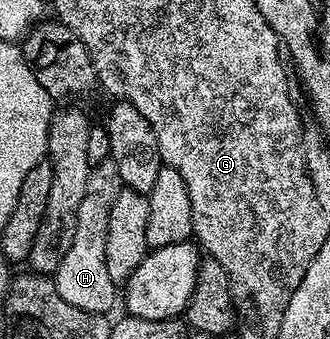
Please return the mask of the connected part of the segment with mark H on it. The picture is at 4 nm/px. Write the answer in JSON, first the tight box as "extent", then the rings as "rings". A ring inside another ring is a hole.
{"extent":[52,158,123,315],"rings":[[[110,158],[91,166],[88,189],[84,192],[84,201],[80,201],[80,213],[76,213],[76,237],[72,237],[72,249],[64,253],[57,271],[52,276],[60,297],[64,297],[68,305],[76,305],[76,309],[106,315],[114,307],[116,284],[112,277],[108,277],[106,260],[108,217],[112,214],[112,204],[123,189],[120,169],[116,169]]]}

